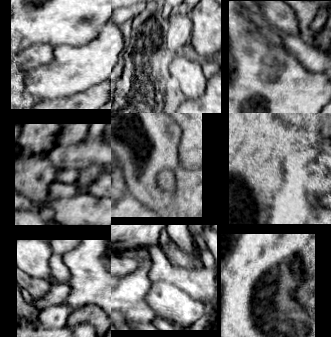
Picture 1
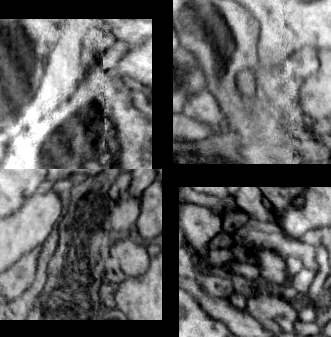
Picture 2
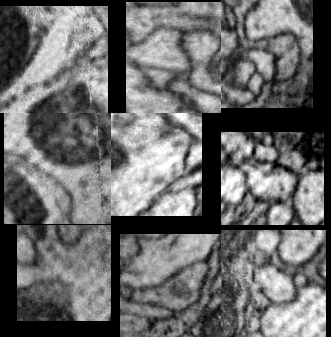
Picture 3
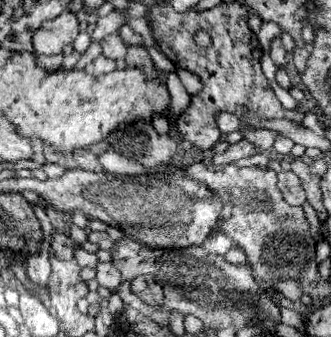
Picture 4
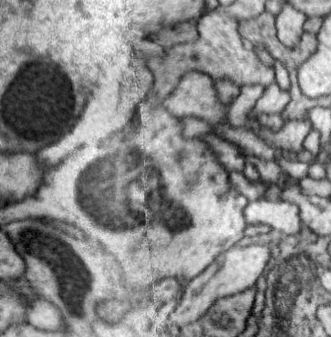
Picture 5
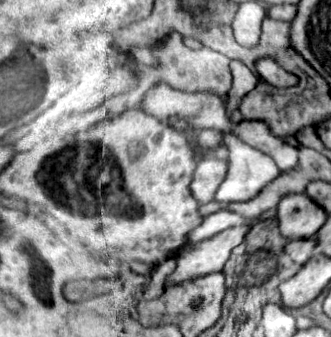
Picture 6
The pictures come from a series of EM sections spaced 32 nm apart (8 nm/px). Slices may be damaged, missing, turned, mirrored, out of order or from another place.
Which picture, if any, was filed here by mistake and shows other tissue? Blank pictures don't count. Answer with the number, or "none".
4

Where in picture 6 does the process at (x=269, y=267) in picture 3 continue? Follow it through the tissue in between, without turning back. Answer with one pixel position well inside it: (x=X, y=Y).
(x=279, y=327)

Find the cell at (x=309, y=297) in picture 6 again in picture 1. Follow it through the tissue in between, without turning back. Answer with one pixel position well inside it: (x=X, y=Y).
(x=213, y=24)

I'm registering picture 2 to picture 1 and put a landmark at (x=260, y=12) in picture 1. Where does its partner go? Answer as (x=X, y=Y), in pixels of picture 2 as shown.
(x=142, y=100)

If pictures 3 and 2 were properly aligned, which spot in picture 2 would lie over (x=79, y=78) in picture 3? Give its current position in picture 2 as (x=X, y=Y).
(x=93, y=95)

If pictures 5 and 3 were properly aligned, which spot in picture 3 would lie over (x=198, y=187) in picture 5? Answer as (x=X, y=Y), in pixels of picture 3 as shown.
(x=133, y=122)

